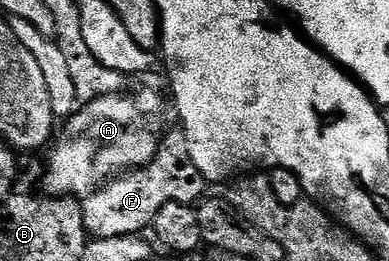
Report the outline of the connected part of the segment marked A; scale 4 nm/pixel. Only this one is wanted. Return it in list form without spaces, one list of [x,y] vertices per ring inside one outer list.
[[[154,89],[129,93],[97,97],[95,101],[85,102],[73,115],[65,118],[63,125],[66,126],[63,129],[61,126],[49,150],[50,166],[46,169],[47,190],[45,189],[47,194],[58,199],[85,199],[115,175],[140,169],[154,158],[168,129],[167,98],[162,98]]]

